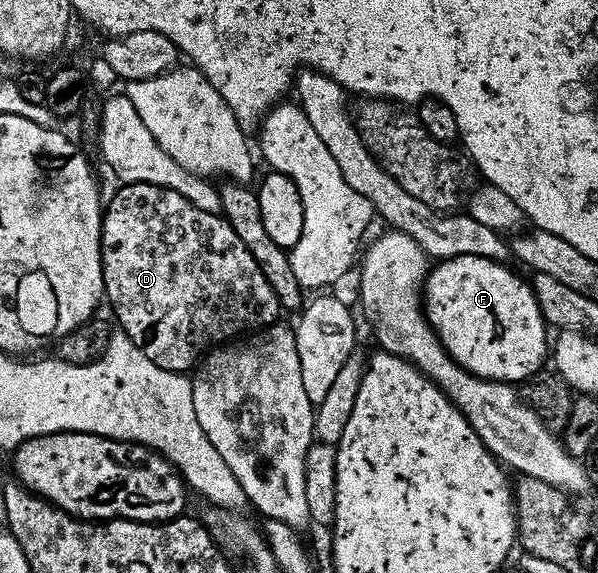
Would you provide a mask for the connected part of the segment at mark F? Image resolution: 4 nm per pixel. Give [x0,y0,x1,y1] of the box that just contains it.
[423,254,551,382]

